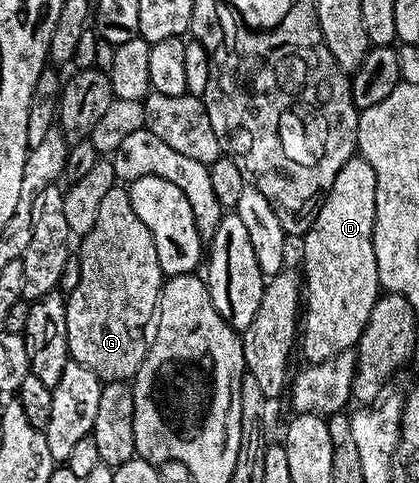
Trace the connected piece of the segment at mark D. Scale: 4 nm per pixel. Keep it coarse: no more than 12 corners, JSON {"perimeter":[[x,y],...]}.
{"perimeter":[[341,166],[301,237],[304,361],[354,349],[381,294],[377,174]]}

